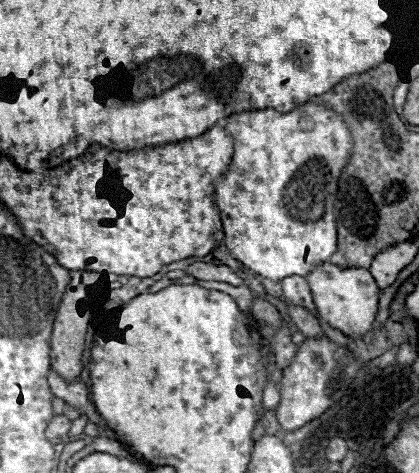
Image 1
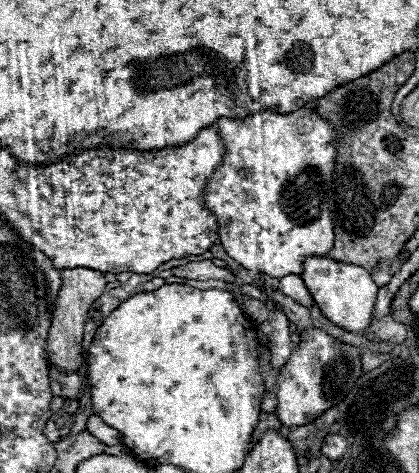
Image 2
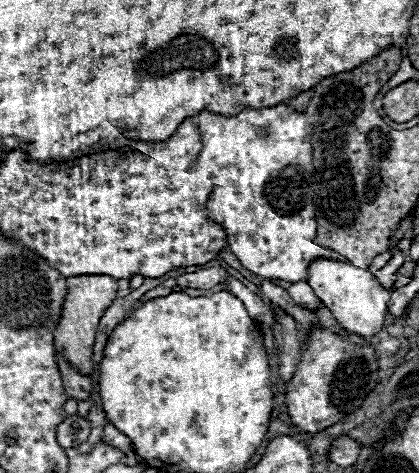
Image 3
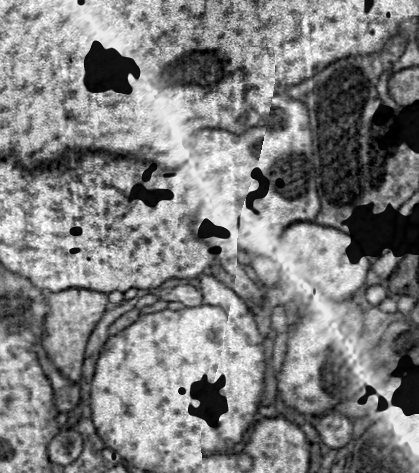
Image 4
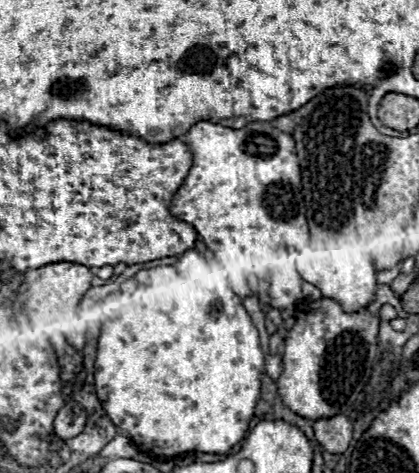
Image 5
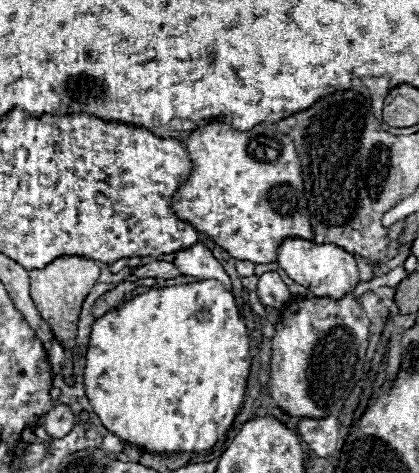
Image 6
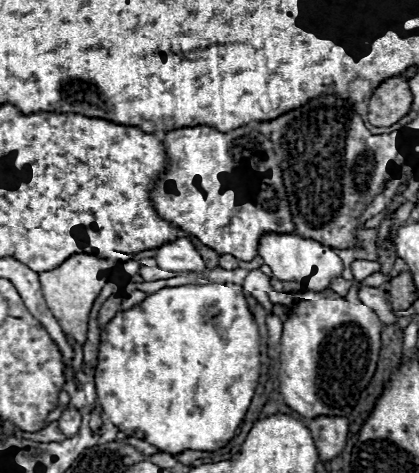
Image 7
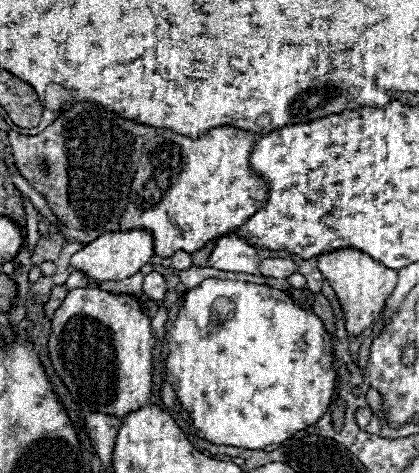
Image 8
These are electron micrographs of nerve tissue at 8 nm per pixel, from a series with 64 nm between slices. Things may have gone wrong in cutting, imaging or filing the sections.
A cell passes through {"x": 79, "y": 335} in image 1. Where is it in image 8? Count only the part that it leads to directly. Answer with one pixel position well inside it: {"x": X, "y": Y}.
{"x": 361, "y": 285}

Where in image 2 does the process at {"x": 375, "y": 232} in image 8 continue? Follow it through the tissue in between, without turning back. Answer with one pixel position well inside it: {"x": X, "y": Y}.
{"x": 117, "y": 210}

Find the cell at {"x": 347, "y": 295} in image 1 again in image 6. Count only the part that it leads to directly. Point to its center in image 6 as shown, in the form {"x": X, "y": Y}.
{"x": 330, "y": 272}

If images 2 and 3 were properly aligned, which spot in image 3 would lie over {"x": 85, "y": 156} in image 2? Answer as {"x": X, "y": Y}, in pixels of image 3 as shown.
{"x": 98, "y": 164}

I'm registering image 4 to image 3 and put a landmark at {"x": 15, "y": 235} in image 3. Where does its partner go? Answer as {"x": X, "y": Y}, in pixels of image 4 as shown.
{"x": 6, "y": 251}

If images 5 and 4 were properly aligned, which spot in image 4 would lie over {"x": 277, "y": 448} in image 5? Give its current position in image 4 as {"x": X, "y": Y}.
{"x": 275, "y": 442}

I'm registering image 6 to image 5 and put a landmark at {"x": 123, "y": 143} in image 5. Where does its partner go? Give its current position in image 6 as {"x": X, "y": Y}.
{"x": 132, "y": 141}

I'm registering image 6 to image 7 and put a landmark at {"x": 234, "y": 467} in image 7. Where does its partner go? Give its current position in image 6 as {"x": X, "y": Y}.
{"x": 222, "y": 466}

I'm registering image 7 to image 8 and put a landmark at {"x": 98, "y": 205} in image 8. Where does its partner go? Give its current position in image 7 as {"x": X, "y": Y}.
{"x": 308, "y": 204}

